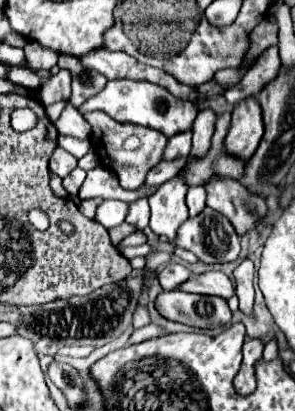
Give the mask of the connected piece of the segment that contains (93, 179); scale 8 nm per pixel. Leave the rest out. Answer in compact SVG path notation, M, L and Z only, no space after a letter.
M92 168L84 180L84 184L80 186L80 200L86 198L118 198L118 200L136 200L138 196L150 196L154 194L156 188L146 188L142 186L140 190L128 192L118 184L118 178L114 178L114 174L110 174L110 170L96 170Z

